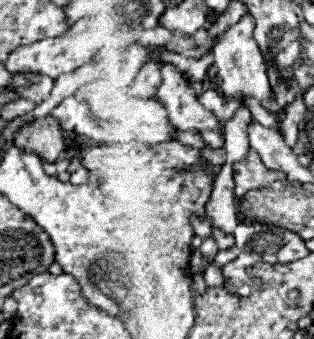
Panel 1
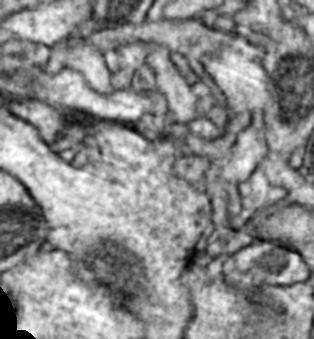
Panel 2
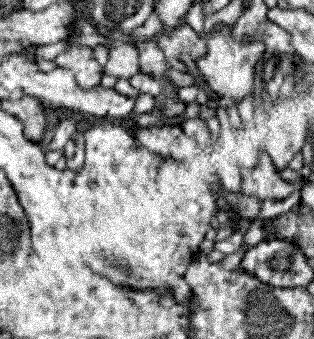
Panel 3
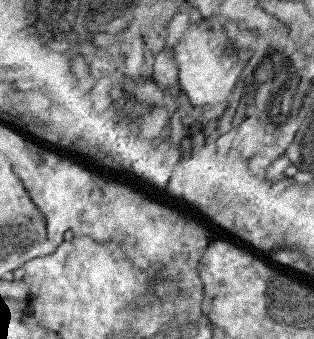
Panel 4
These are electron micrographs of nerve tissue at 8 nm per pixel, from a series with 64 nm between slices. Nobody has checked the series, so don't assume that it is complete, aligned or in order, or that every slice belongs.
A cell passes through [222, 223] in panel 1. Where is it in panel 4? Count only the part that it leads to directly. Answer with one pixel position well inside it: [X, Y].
[252, 137]

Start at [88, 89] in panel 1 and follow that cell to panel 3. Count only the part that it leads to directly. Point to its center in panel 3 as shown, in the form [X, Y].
[81, 61]

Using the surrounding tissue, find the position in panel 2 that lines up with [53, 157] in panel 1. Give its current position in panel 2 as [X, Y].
[55, 133]

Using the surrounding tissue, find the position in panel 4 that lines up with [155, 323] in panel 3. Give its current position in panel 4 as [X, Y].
[176, 313]

